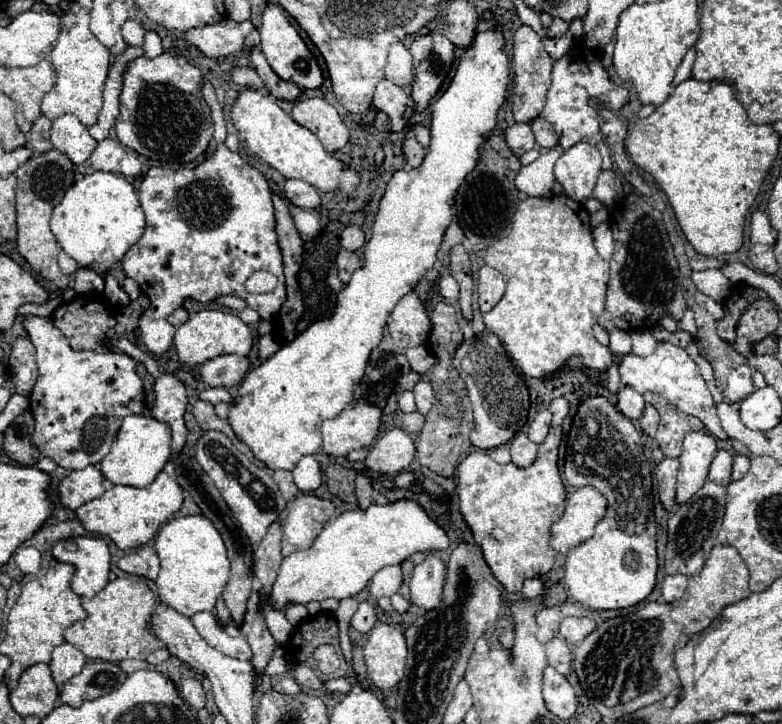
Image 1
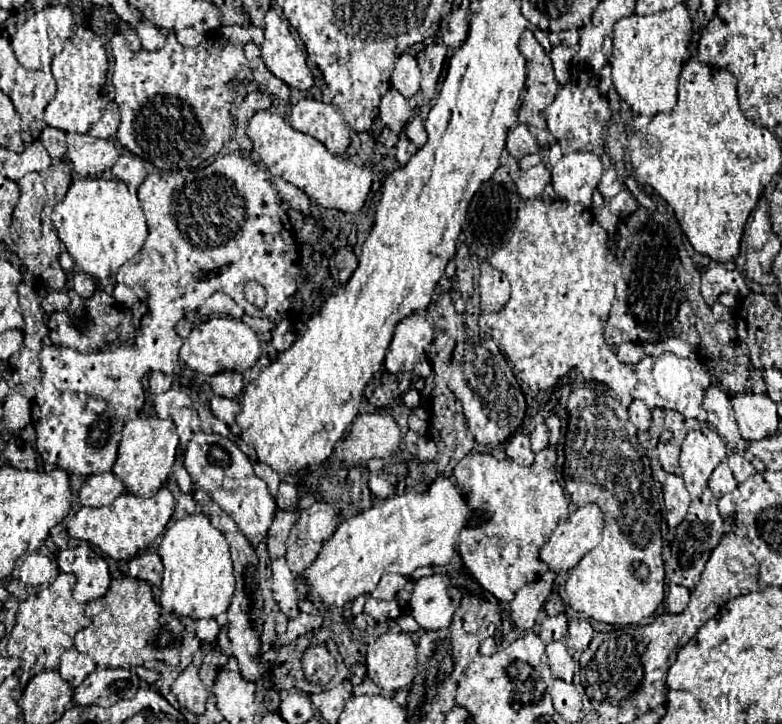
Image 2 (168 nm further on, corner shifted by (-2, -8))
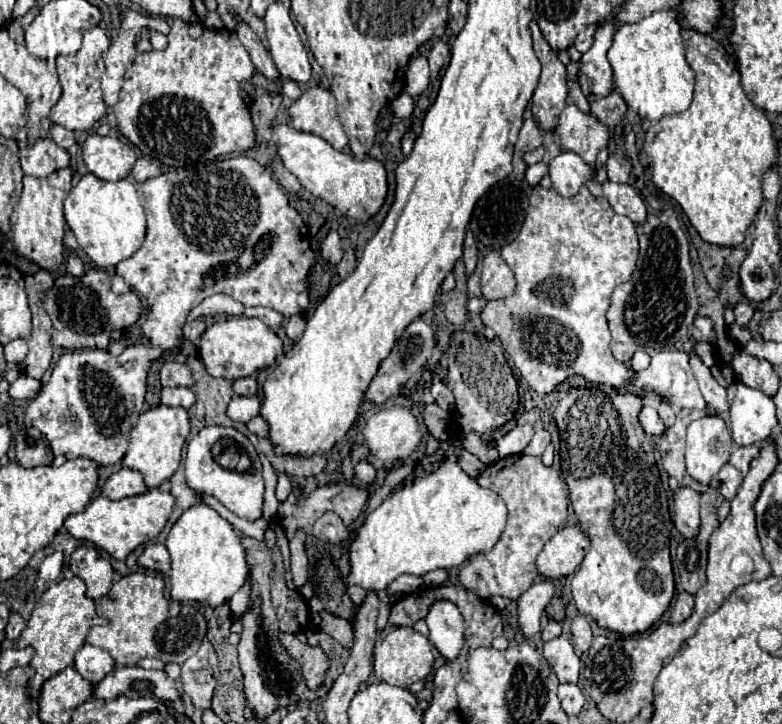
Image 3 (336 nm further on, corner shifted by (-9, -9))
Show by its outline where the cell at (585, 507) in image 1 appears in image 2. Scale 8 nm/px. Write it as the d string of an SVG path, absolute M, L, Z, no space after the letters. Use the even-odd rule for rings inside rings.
M587 504L581 506L573 512L573 516L569 514L563 522L557 524L557 528L549 534L549 538L545 540L545 544L539 548L539 560L547 566L547 570L551 572L567 572L571 570L587 552L591 552L601 538L601 514L595 508L595 504Z

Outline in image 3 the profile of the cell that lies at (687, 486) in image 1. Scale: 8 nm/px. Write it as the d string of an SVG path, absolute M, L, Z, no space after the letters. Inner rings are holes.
M718 415L692 421L686 437L686 469L688 475L708 485L710 479L728 461L732 451L732 435Z

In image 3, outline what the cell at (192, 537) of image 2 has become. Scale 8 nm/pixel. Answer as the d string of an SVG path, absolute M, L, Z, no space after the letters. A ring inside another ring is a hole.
M204 503L184 511L184 515L168 533L166 549L171 557L171 600L198 601L214 609L218 603L230 601L248 577L248 565L240 537L226 519L222 519Z

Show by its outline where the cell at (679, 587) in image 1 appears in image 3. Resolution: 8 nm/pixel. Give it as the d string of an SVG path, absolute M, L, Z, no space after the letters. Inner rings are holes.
M680 591L678 597L676 597L676 603L674 603L674 611L672 611L672 617L670 621L672 623L682 623L684 619L688 619L694 611L694 595L686 593L686 591Z

